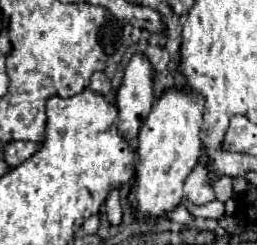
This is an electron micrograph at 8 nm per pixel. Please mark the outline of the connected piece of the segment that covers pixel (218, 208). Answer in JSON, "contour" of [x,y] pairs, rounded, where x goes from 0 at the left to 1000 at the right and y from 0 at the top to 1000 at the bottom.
{"contour":[[[716,820],[716,837],[739,861],[739,878],[755,878],[755,886],[856,894],[872,878],[872,829],[856,829],[856,820],[817,820],[809,837],[786,837],[786,845],[770,845],[770,837],[739,829],[739,820]]]}

